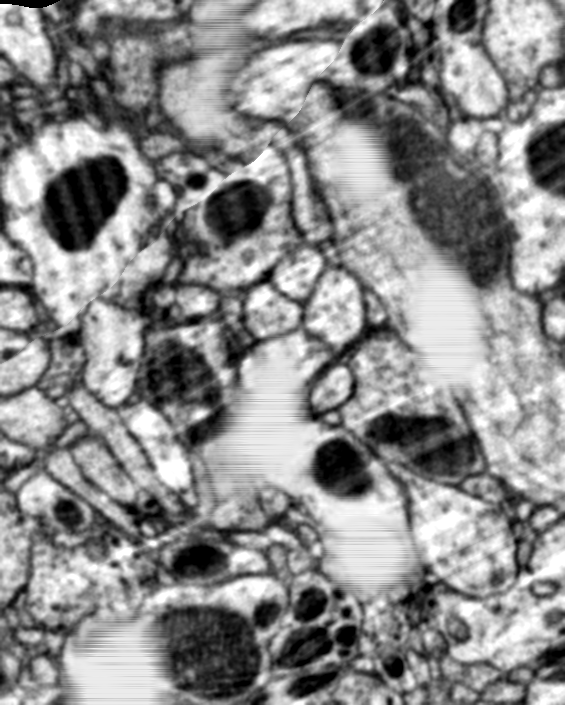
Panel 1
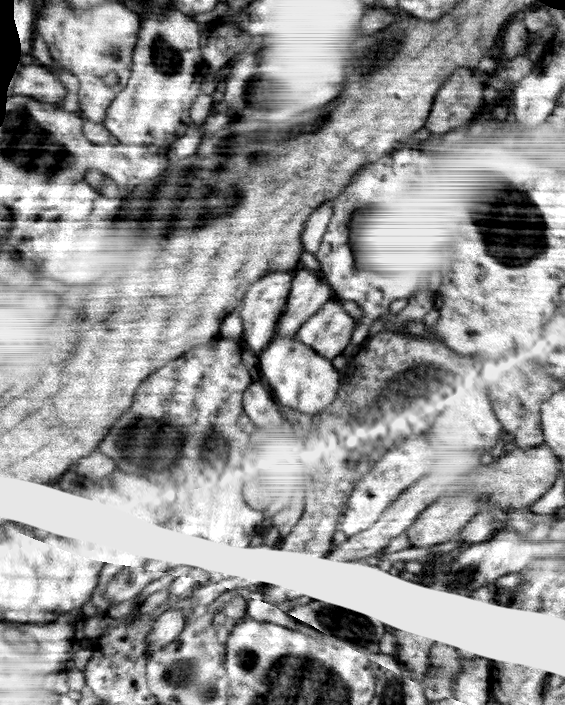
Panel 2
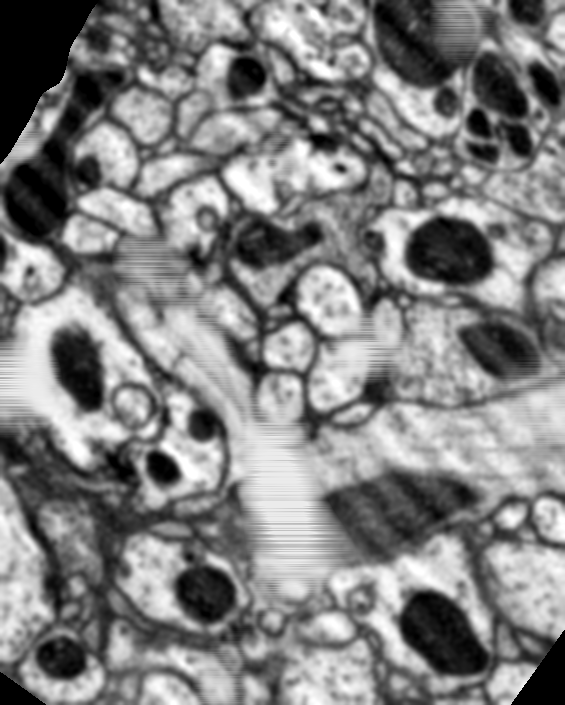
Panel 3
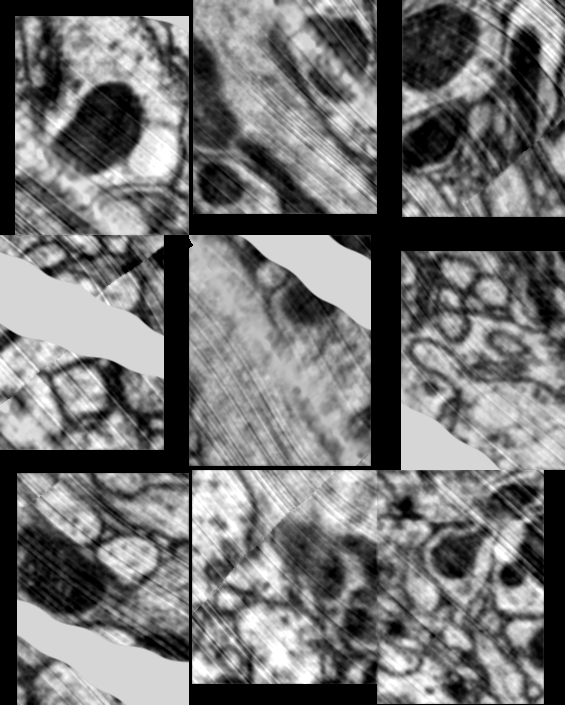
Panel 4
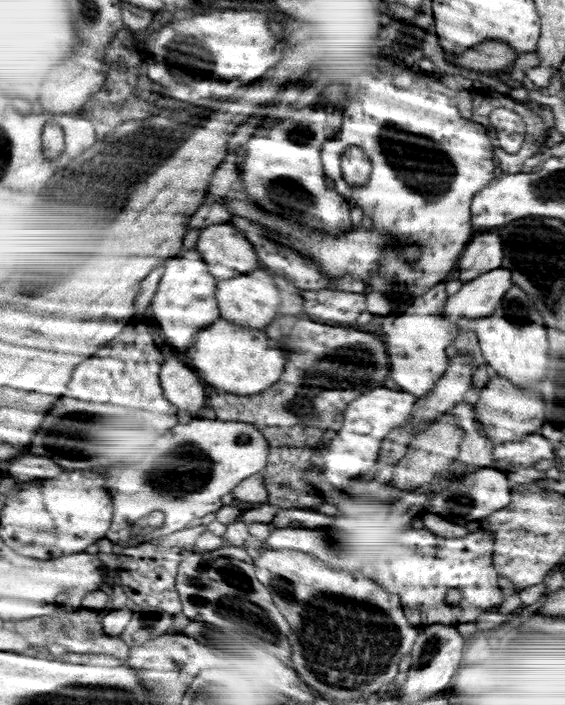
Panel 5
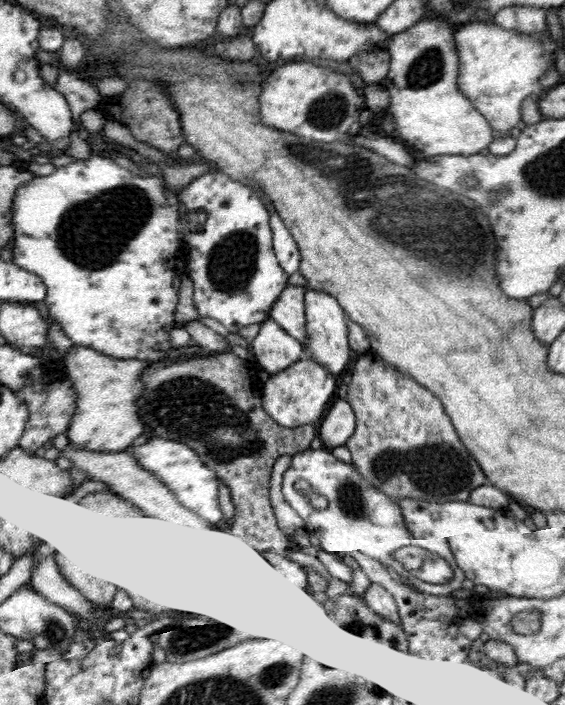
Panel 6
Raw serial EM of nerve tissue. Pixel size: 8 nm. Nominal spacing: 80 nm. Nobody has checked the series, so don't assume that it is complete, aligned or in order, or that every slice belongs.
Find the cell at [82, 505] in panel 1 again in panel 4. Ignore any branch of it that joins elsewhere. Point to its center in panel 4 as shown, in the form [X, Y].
[532, 50]

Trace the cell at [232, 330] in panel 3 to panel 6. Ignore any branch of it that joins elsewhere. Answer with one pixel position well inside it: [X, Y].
[204, 338]

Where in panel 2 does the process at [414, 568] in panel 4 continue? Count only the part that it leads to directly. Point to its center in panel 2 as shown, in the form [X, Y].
[168, 626]

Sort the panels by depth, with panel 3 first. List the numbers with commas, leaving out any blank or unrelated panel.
3, 5, 1, 6, 2, 4

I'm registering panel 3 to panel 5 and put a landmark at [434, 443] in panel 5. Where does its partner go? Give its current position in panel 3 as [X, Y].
[235, 129]

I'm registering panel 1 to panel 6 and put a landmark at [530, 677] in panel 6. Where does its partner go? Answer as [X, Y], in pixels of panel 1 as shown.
[453, 677]

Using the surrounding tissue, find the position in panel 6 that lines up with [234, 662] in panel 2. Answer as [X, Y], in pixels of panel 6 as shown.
[289, 679]

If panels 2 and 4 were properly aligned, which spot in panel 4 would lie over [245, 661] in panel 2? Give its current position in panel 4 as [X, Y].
[509, 577]

